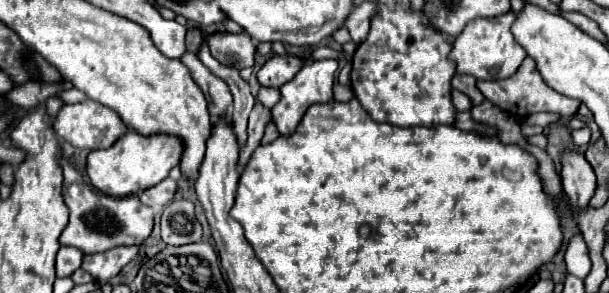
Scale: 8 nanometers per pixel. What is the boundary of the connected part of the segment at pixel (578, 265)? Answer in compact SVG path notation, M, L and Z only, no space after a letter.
M578 235L570 241L568 249L566 249L566 267L568 271L572 271L572 275L576 277L586 277L590 271L590 259L588 259L588 249L584 239Z

